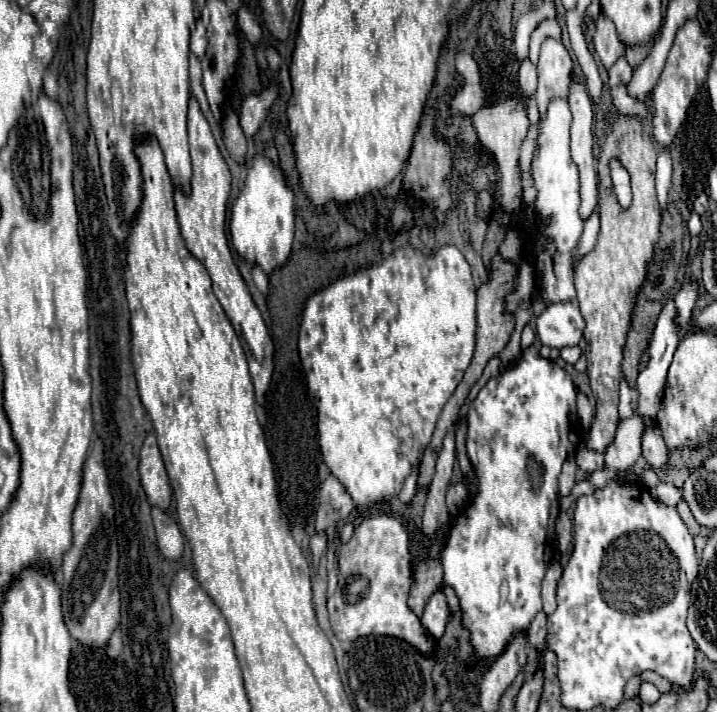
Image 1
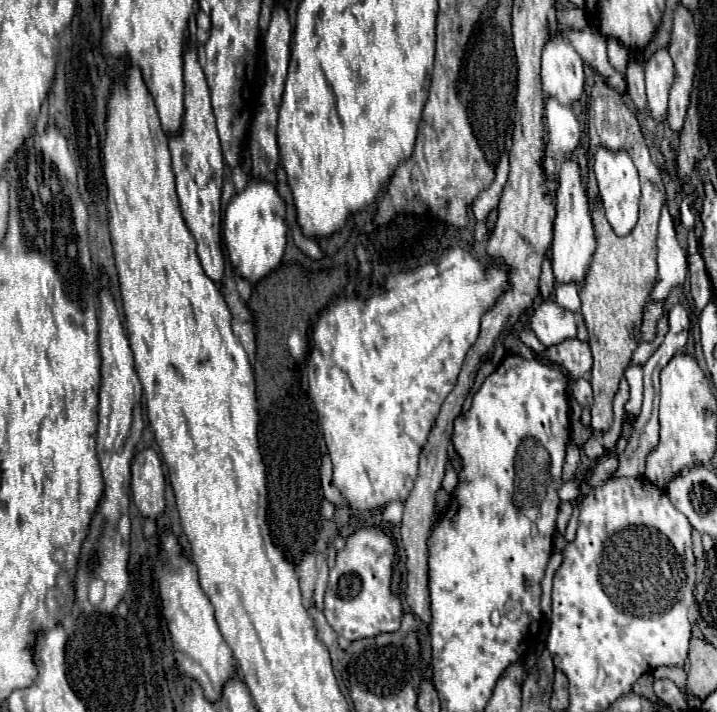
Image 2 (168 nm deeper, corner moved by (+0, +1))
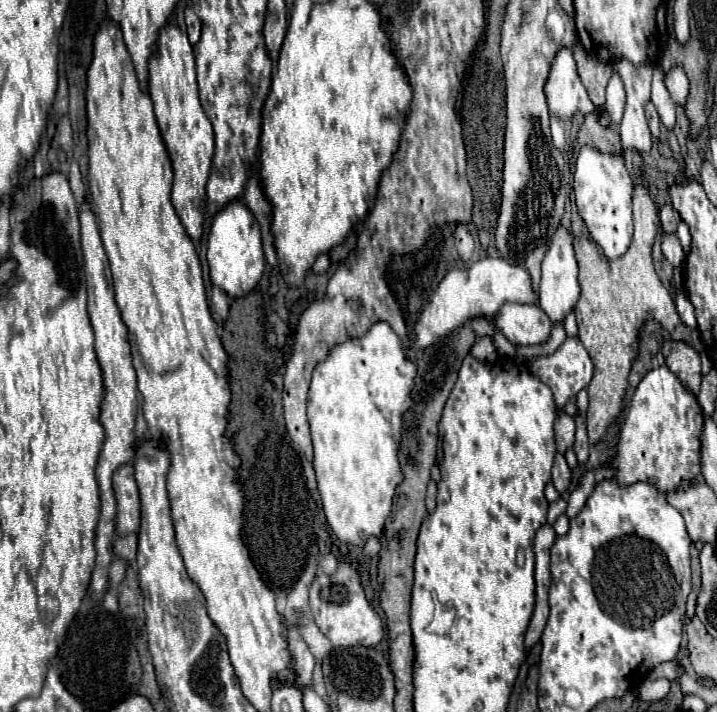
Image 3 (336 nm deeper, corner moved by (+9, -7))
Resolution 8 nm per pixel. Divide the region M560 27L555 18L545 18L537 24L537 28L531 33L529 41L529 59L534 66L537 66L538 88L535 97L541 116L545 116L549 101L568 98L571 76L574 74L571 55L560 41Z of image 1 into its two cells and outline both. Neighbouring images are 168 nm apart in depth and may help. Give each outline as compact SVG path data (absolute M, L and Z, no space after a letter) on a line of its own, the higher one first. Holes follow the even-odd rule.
M545 18L541 23L537 24L537 28L531 33L529 41L529 59L534 66L537 66L537 60L542 42L546 38L561 38L561 26L555 18Z
M546 38L537 60L538 88L535 97L541 116L545 116L549 101L567 99L574 64L569 51L560 40Z

